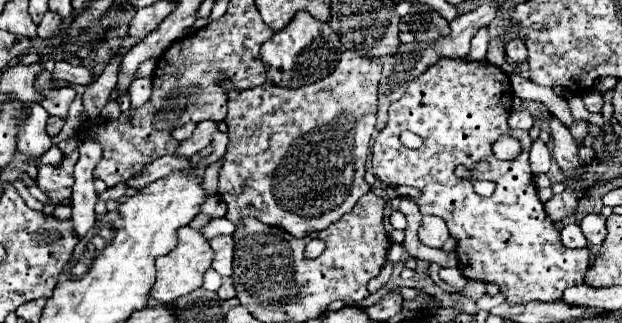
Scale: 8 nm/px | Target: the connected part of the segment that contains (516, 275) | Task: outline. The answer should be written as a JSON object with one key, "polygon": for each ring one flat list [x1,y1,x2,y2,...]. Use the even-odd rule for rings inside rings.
{"polygon":[[440,60,434,68,428,68,410,88,402,100,394,102,388,110,386,128,378,134,372,146,372,164,374,174,388,186,412,186,420,190,420,198,414,200,418,204,420,214,440,216,450,230,450,236,456,240,458,254,458,270,470,280,494,282,504,294,510,306,528,304,528,302,556,302,562,298,564,290,570,286,578,286,584,282,584,274,590,266,590,252,570,250,560,240,560,230,548,218,544,204,538,198,534,174,530,170,528,152,532,148,532,140,526,130,512,130,508,126,508,116,512,108,512,86,510,78,494,64,488,62,466,62,466,60],[404,130,416,132,422,138,422,146,418,150,408,150,400,142,400,134],[512,134,522,142,522,154,512,162,500,162,492,154,492,144,498,136],[476,162,488,162,488,172,474,172],[456,164,464,164,470,172,470,180,460,180,454,174],[474,180,492,180,496,182,496,190,490,198,482,198,474,192]]}

